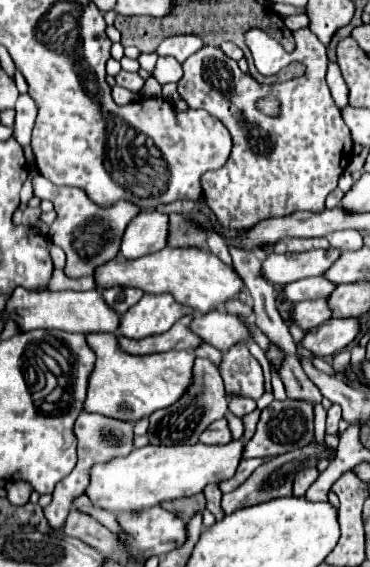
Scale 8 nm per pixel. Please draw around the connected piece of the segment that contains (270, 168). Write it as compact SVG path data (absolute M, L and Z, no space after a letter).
M302 28L294 32L294 38L296 38L294 58L302 58L302 64L306 66L306 74L302 78L282 82L282 96L286 96L286 108L282 108L282 114L278 116L266 116L256 108L260 96L274 94L274 84L270 86L258 84L250 74L244 74L238 68L238 64L230 60L220 48L204 46L182 64L184 76L178 82L180 96L186 100L190 108L204 108L212 116L220 118L220 122L228 128L228 132L232 132L234 154L230 154L230 160L222 168L214 172L206 172L202 176L202 192L208 200L208 206L214 210L214 214L218 216L224 228L252 228L254 224L266 218L286 216L298 210L310 210L310 212L322 210L326 196L336 188L338 178L342 176L344 168L352 158L354 144L350 130L342 122L340 110L334 104L328 84L324 80L328 66L326 48L322 46L322 42L318 42L316 34L312 34L310 28Z

